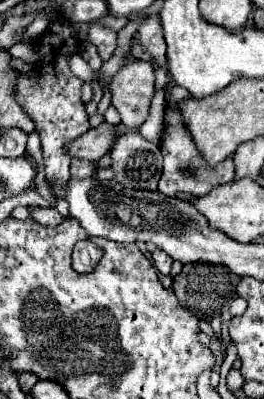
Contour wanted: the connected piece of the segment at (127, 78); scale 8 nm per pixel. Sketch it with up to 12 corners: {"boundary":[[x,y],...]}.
{"boundary":[[124,65],[110,83],[122,123],[138,129],[154,97],[154,67]]}

